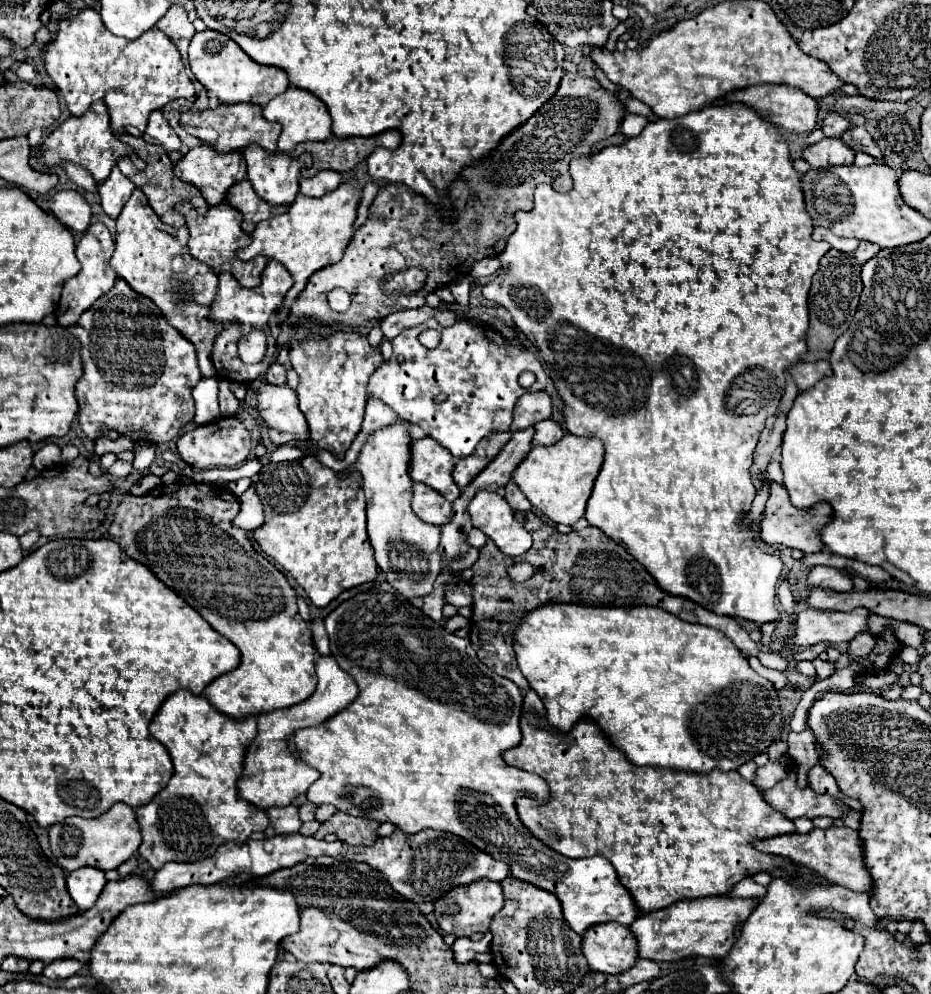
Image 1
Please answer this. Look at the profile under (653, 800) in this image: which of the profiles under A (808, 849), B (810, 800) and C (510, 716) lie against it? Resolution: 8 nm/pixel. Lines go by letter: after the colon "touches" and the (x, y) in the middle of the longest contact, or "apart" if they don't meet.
A: touches (769, 853)
B: touches (775, 808)
C: touches (556, 850)

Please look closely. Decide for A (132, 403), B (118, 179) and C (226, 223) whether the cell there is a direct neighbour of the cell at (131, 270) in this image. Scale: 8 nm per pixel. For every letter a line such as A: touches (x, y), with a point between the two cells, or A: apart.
A: touches (166, 320)
B: touches (125, 203)
C: touches (193, 255)

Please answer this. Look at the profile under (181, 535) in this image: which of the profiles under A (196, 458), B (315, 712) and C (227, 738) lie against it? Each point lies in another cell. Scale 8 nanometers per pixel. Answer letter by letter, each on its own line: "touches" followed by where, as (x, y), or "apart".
A: apart
B: touches (302, 700)
C: touches (221, 711)

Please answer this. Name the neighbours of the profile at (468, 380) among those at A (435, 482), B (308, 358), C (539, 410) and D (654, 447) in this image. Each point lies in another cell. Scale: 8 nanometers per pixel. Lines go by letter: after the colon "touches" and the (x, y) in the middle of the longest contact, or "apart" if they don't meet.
A: touches (442, 446)
B: touches (369, 378)
C: touches (516, 402)
D: touches (538, 359)

